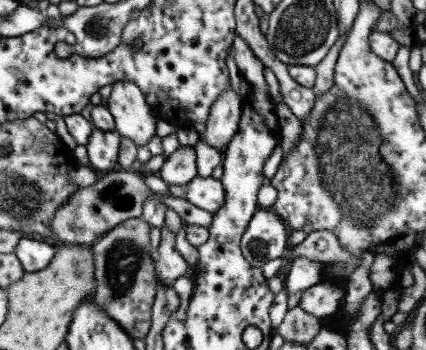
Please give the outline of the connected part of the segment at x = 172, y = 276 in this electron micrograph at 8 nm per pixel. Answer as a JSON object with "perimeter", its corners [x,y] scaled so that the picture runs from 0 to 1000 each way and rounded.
{"perimeter":[[[390,643],[376,657],[378,691],[371,706],[371,740],[364,749],[369,800],[392,817],[406,817],[411,800],[425,789],[441,789],[453,803],[458,760],[444,757],[411,711],[411,669]]]}

